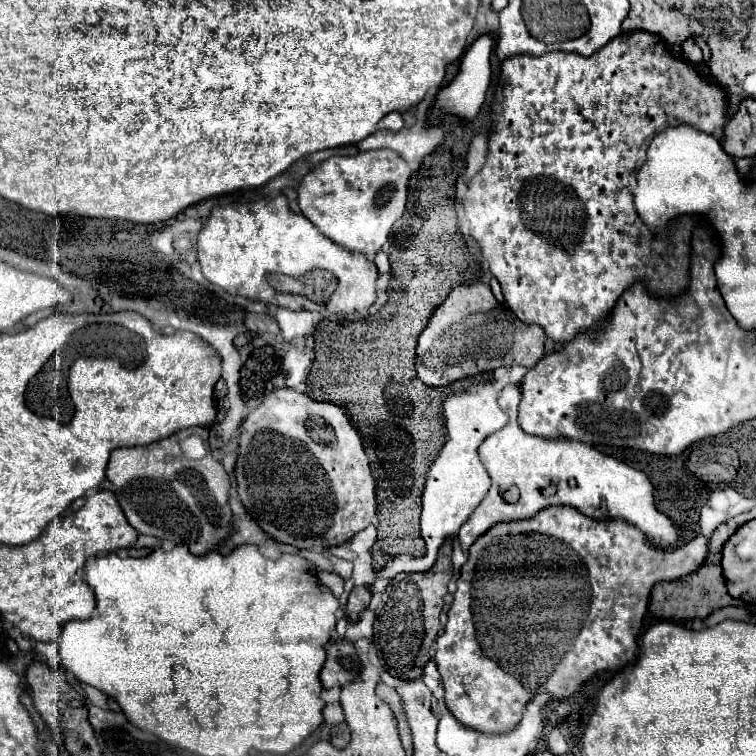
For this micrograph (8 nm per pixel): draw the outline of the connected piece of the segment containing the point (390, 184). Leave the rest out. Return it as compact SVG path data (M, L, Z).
M385 148L361 152L351 158L333 156L305 174L297 186L297 202L303 216L327 238L349 250L371 256L387 244L391 226L405 212L409 176L409 164L397 152Z

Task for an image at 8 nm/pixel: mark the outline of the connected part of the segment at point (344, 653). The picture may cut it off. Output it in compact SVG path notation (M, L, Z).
M341 640L327 644L327 660L321 668L321 684L323 688L335 688L343 686L345 682L351 682L361 672L361 662L357 656L357 650L353 644Z

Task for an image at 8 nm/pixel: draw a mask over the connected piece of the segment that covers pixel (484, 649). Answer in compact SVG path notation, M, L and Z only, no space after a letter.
M549 506L549 508L541 510L539 516L533 516L529 520L505 522L505 524L493 526L487 534L483 534L471 546L469 558L467 558L465 566L461 568L461 576L457 580L455 600L453 600L449 612L447 612L445 632L443 632L443 636L437 638L437 646L435 646L437 650L435 650L433 660L437 662L437 670L441 674L447 708L463 726L467 726L471 730L479 730L483 734L503 734L503 732L511 732L519 724L527 702L535 694L549 692L553 698L567 698L573 692L577 692L579 686L589 676L593 676L595 672L619 670L625 664L633 662L633 658L637 654L637 640L639 640L639 634L641 634L643 616L645 616L645 610L647 610L649 592L651 592L653 584L661 582L661 580L675 580L675 578L687 576L689 572L695 572L707 558L707 540L709 540L707 536L697 536L695 540L687 542L683 548L663 552L663 550L651 548L645 542L643 532L639 532L639 528L635 528L633 524L627 524L625 520L603 520L603 522L599 522L599 520L593 520L593 518L579 514L571 506Z

